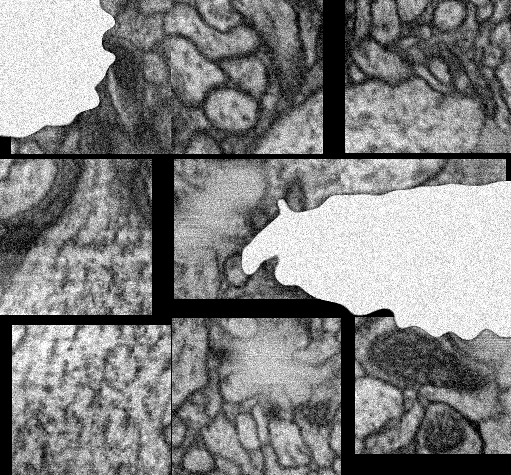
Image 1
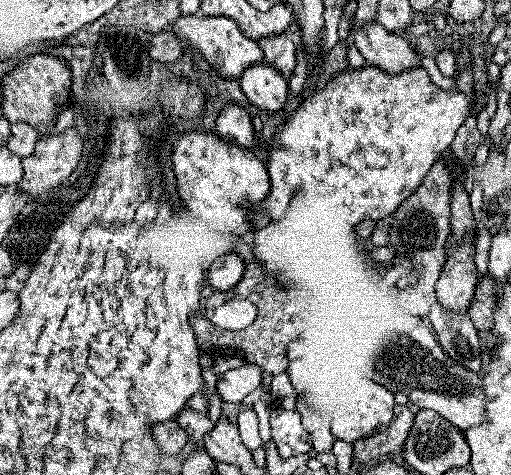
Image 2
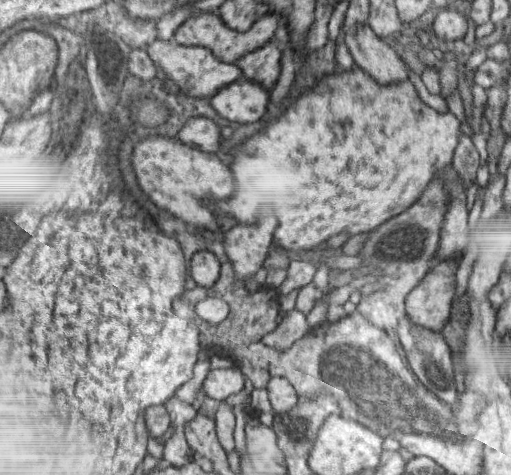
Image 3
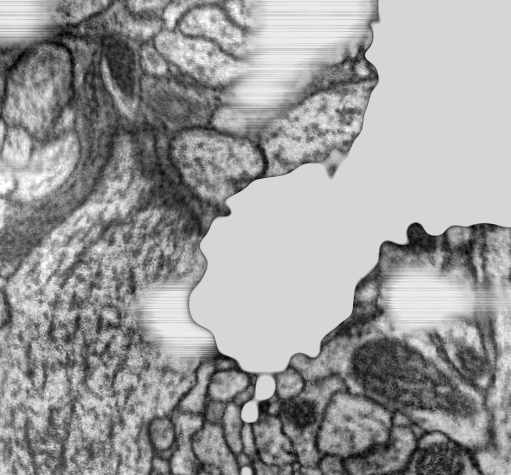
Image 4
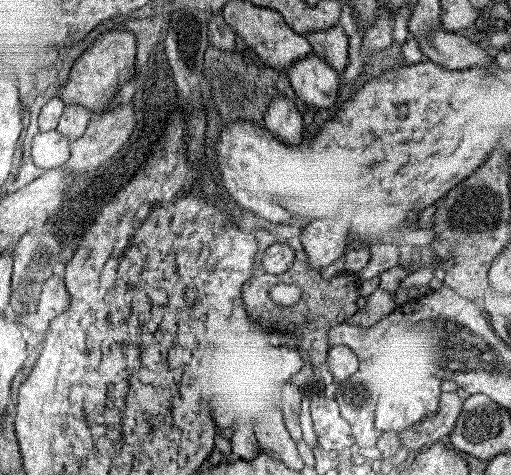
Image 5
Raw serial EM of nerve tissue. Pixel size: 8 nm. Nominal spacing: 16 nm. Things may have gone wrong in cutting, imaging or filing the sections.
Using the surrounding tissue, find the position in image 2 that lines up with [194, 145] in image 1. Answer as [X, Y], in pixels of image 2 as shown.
[227, 115]

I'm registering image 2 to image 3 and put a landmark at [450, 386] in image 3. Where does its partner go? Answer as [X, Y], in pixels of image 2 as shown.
[476, 357]

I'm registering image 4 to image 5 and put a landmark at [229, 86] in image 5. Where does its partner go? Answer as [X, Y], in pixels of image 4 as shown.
[170, 105]

